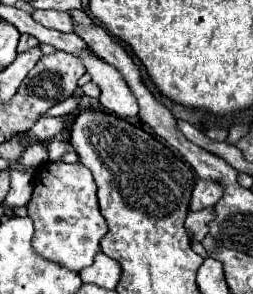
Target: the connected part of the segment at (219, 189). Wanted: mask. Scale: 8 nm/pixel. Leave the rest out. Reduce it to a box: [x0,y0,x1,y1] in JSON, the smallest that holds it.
[189,180,223,210]

